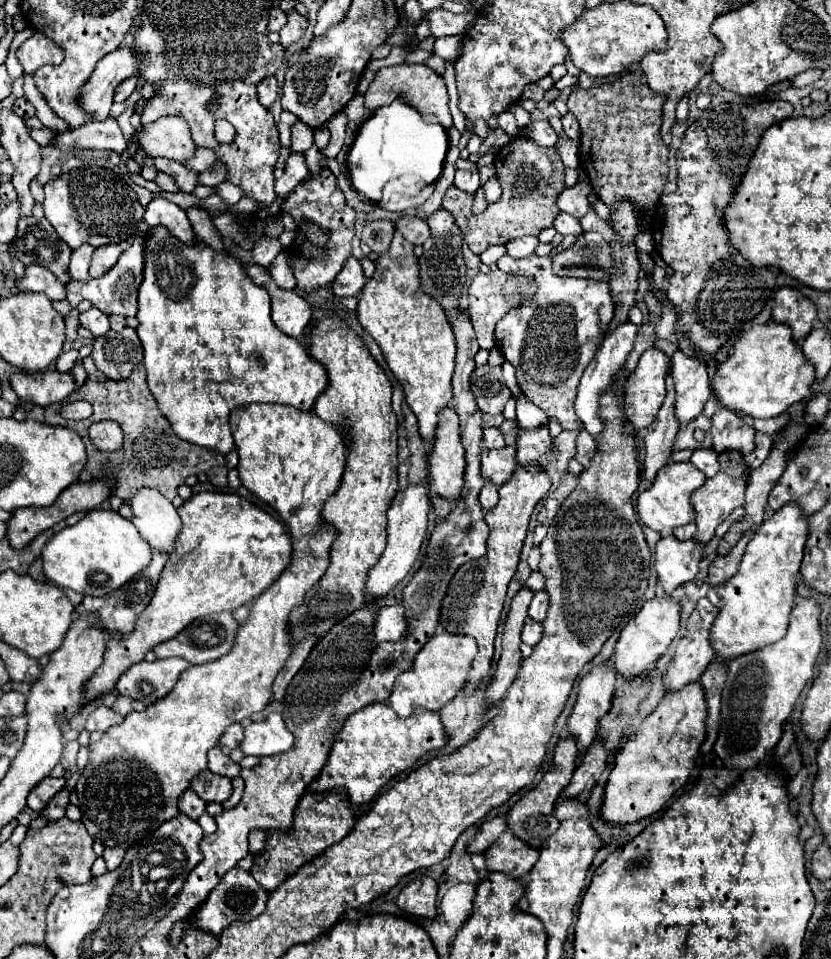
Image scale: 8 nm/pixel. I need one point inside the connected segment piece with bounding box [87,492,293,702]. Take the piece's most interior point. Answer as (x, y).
(230, 550)

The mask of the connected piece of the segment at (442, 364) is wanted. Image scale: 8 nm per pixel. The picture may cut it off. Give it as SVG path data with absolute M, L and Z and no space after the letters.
M395 230L391 248L377 258L375 276L371 276L359 294L357 320L379 344L385 362L405 390L405 402L417 416L419 436L433 440L439 412L449 404L451 376L455 368L455 338L443 308L423 294L419 284L419 266L413 244Z

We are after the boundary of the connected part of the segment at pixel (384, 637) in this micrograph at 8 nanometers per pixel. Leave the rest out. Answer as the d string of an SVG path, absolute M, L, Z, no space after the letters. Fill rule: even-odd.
M401 604L383 606L375 620L377 642L399 642L407 634L407 618Z

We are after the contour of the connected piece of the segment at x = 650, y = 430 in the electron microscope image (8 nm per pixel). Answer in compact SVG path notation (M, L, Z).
M667 374L667 394L665 400L657 412L657 418L647 426L643 442L645 442L645 478L653 482L655 474L667 464L671 448L673 448L673 438L679 430L679 420L675 416L675 382L673 376Z

